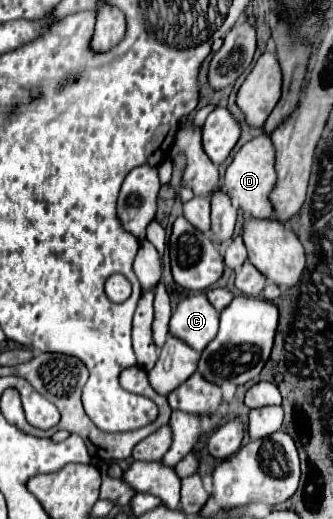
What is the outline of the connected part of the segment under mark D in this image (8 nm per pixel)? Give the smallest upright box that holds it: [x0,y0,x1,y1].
[220,135,276,219]

